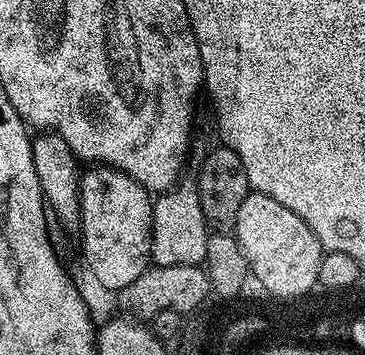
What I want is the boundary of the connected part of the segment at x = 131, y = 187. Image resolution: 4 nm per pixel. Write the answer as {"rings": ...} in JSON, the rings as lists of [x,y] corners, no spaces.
{"rings":[[[91,166],[81,172],[82,251],[94,279],[102,287],[120,293],[151,266],[150,242],[154,204],[151,192],[128,173],[114,167]]]}

